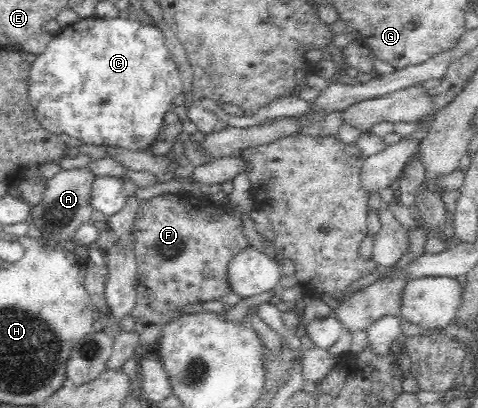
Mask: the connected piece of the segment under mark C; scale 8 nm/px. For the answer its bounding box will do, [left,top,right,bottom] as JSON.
[26,16,183,156]

